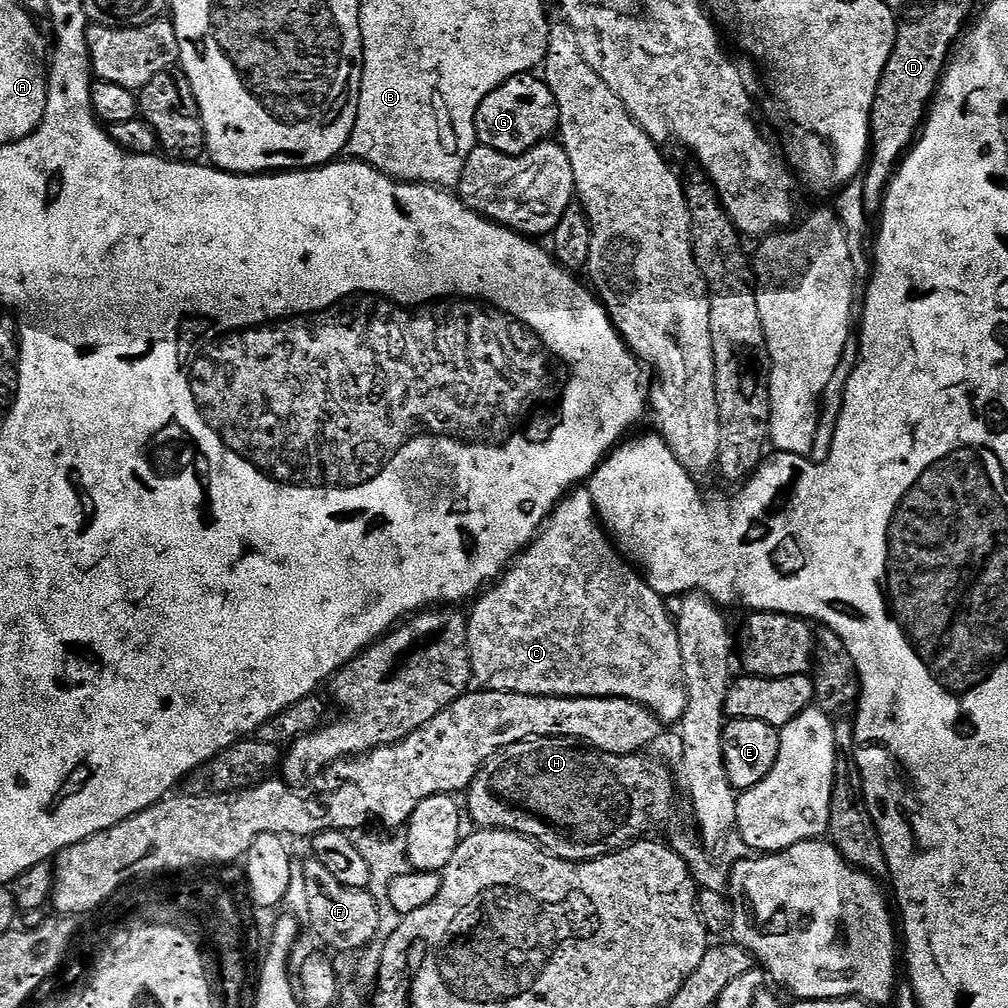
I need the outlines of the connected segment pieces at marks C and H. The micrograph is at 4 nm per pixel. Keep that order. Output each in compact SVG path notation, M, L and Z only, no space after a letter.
M577 486L557 504L552 515L544 521L543 528L537 532L535 540L505 567L500 579L483 594L475 597L471 605L473 606L472 612L467 613L468 649L472 659L472 674L475 683L494 692L513 692L531 696L613 696L623 700L633 700L646 705L657 716L661 725L675 725L686 710L688 695L684 685L682 650L678 646L676 621L673 613L671 611L668 613L668 608L664 604L667 604L665 597L659 596L652 589L643 575L621 555L608 533L604 531L604 525L601 524L600 517L596 514L594 498L588 487Z
M533 736L531 740L523 740L522 742L518 742L517 744L511 744L510 746L506 746L502 749L498 754L494 754L494 758L490 758L486 763L484 763L480 768L480 773L474 778L474 782L471 786L469 786L468 791L466 793L466 799L468 799L468 804L466 800L466 810L472 814L472 820L477 829L481 828L505 828L507 832L517 832L518 834L522 834L526 838L530 838L531 840L535 840L540 847L547 850L547 852L552 853L552 855L558 857L560 860L574 860L574 861L582 861L582 860L596 860L600 856L606 856L609 852L618 852L620 849L625 848L627 844L632 843L633 840L639 840L641 838L647 837L649 835L648 832L651 828L656 828L665 823L669 819L669 816L672 813L672 809L674 807L674 801L677 799L676 796L676 788L678 792L678 784L672 781L672 772L667 768L664 764L659 764L656 760L651 760L648 757L648 754L637 754L635 756L623 756L622 754L606 754L602 750L598 750L597 748L593 748L581 741L571 740L570 738L566 738L565 736L559 736L558 738L546 738L545 736Z

